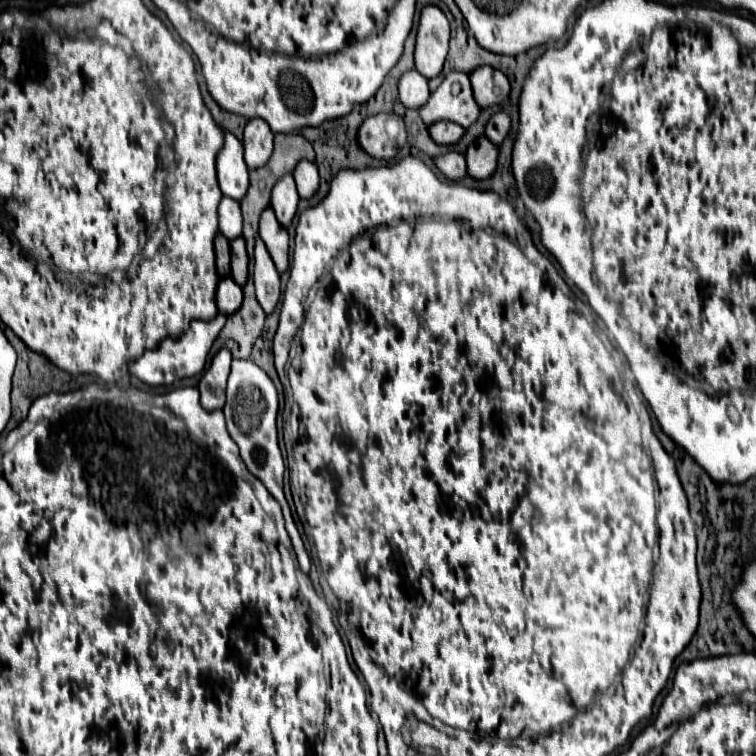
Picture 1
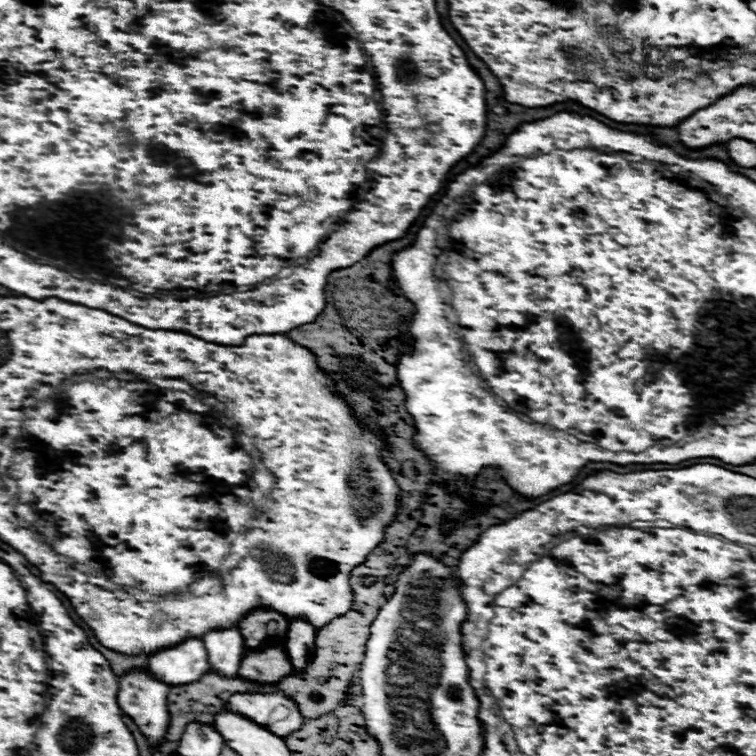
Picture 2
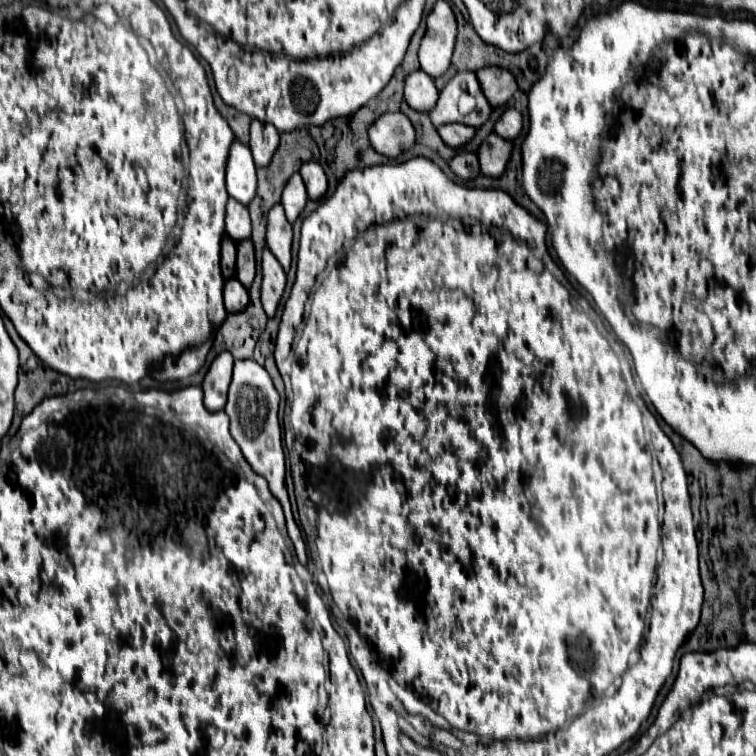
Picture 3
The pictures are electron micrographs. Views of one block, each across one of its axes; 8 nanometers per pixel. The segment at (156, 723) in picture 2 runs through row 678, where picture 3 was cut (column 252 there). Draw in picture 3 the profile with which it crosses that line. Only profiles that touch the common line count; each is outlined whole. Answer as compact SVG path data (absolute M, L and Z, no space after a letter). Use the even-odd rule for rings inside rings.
M252 120L252 124L250 124L250 150L254 156L254 164L258 168L270 164L278 144L280 144L280 136L272 124Z

